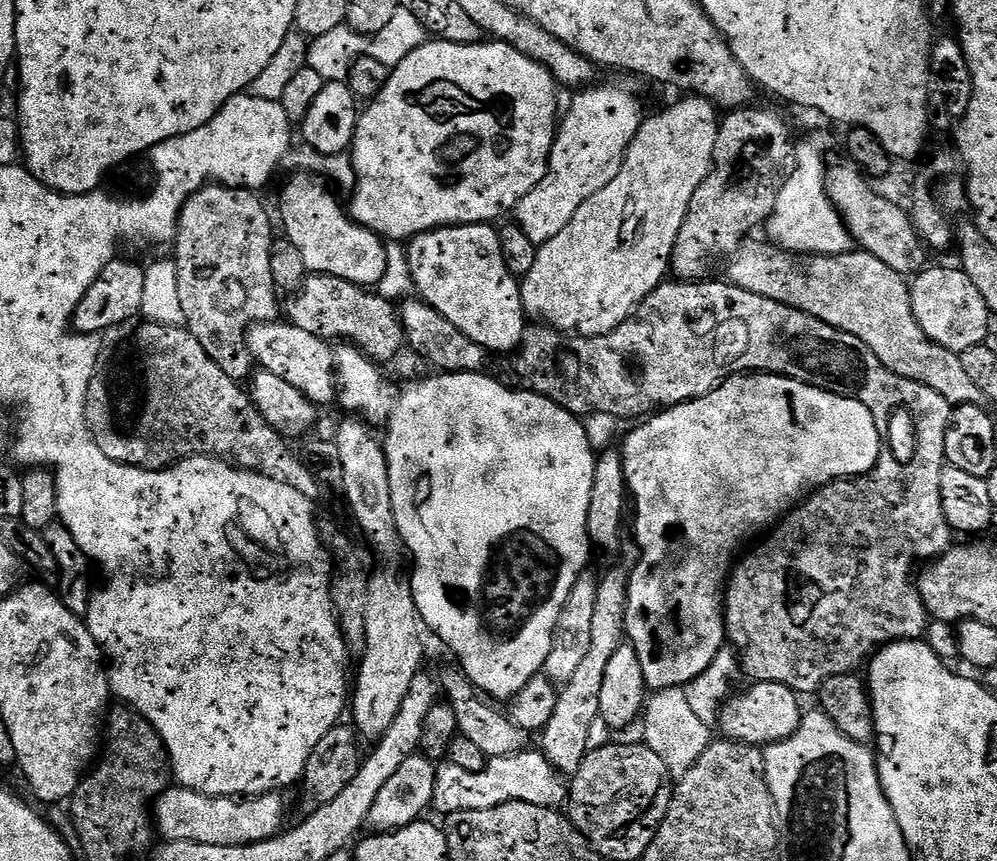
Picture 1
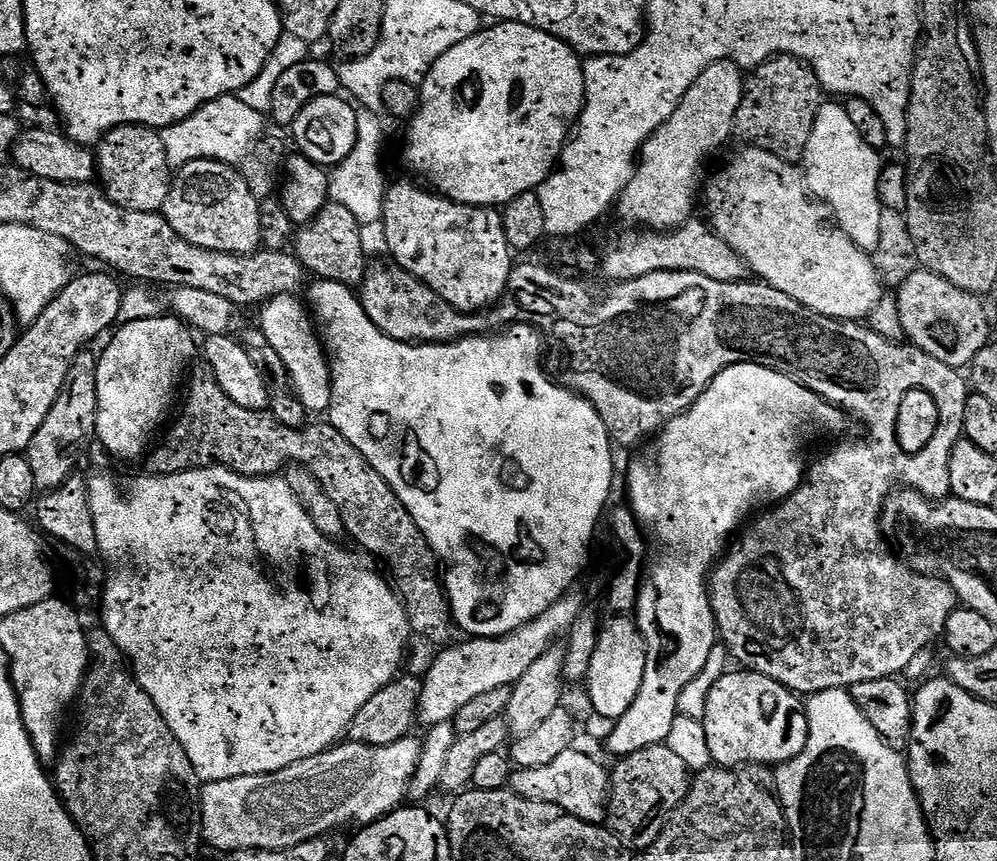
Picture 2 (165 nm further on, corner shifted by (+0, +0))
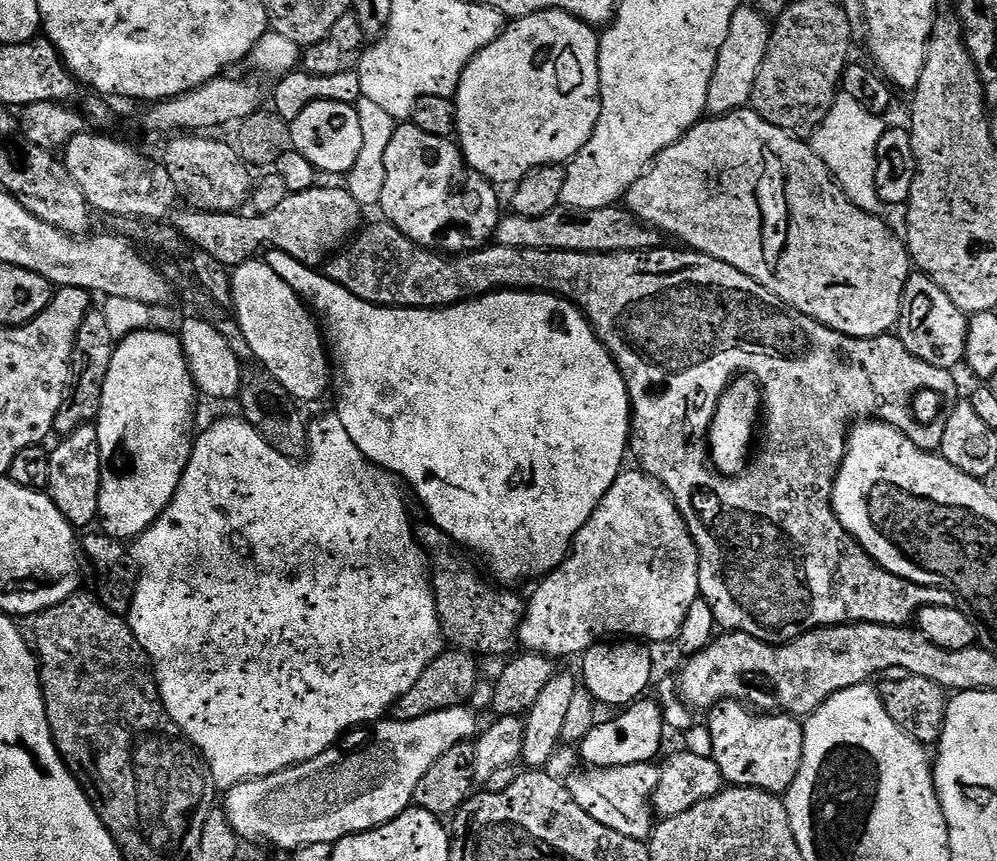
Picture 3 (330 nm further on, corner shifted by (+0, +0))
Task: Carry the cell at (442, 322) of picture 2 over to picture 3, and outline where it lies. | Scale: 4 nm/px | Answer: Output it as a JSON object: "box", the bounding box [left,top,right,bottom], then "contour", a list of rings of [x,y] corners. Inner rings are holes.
{"box":[322,222,958,644],"contour":[[[379,222],[380,224],[372,224],[368,229],[365,227],[363,231],[359,233],[345,247],[343,250],[337,251],[335,255],[331,257],[323,265],[322,271],[324,275],[328,276],[334,282],[338,282],[338,286],[342,286],[346,290],[350,290],[350,294],[354,294],[358,298],[362,298],[366,302],[371,304],[380,304],[383,308],[448,308],[452,304],[463,304],[465,300],[475,300],[477,296],[482,296],[486,292],[502,292],[505,290],[519,290],[521,292],[553,292],[556,296],[561,296],[564,300],[570,300],[577,308],[583,312],[586,319],[590,322],[592,329],[596,331],[597,338],[603,342],[606,350],[609,354],[612,355],[612,358],[618,370],[622,374],[622,378],[626,382],[626,390],[628,391],[628,397],[632,403],[632,431],[630,433],[630,456],[637,460],[639,471],[645,472],[650,478],[654,478],[659,484],[664,487],[665,490],[670,494],[670,498],[678,510],[682,514],[682,518],[686,522],[686,526],[690,530],[692,535],[692,541],[696,544],[696,550],[698,552],[698,586],[700,587],[700,599],[706,601],[710,606],[712,611],[712,617],[715,618],[717,625],[724,632],[744,632],[750,638],[758,639],[764,644],[789,644],[791,640],[796,640],[799,636],[805,636],[807,632],[812,632],[816,628],[832,628],[835,624],[881,624],[882,626],[888,626],[890,628],[902,628],[908,625],[911,625],[915,621],[916,617],[920,615],[921,612],[934,607],[946,607],[954,608],[957,607],[958,601],[956,595],[952,592],[947,592],[944,588],[927,588],[926,586],[918,586],[914,582],[906,582],[902,578],[898,578],[894,574],[887,572],[882,566],[878,566],[873,562],[873,560],[868,557],[866,550],[862,548],[860,543],[856,541],[842,526],[842,522],[838,522],[838,518],[834,514],[832,509],[832,483],[836,481],[836,475],[840,472],[840,467],[844,461],[844,455],[848,449],[848,433],[850,429],[857,422],[867,421],[869,418],[873,420],[879,420],[881,424],[889,424],[890,426],[899,430],[899,432],[904,432],[906,438],[910,438],[910,442],[914,442],[914,446],[918,446],[922,450],[927,452],[936,452],[940,447],[942,442],[942,434],[946,431],[946,422],[948,421],[947,415],[941,414],[941,416],[936,416],[933,420],[928,420],[923,424],[922,421],[916,417],[916,412],[912,409],[912,403],[916,400],[916,395],[919,392],[952,392],[956,388],[956,380],[951,371],[946,368],[939,368],[938,366],[930,366],[930,362],[922,362],[922,358],[914,358],[914,354],[910,354],[910,350],[906,350],[906,346],[902,341],[900,341],[899,335],[896,334],[885,334],[883,336],[875,336],[874,338],[854,338],[853,336],[847,336],[842,334],[838,330],[830,330],[830,326],[826,326],[822,322],[818,322],[814,318],[810,318],[806,314],[802,314],[798,310],[794,310],[789,304],[784,304],[775,296],[770,290],[766,290],[758,282],[754,282],[754,278],[750,278],[746,274],[742,274],[742,270],[734,270],[734,266],[730,266],[726,262],[721,260],[715,260],[709,256],[701,256],[698,252],[693,252],[691,250],[681,250],[679,247],[676,248],[667,248],[667,246],[661,246],[658,248],[649,248],[646,252],[611,252],[610,254],[582,254],[581,252],[567,252],[566,250],[518,250],[514,246],[502,246],[501,244],[492,242],[483,248],[479,248],[477,252],[465,252],[463,254],[456,254],[449,258],[447,255],[441,254],[439,252],[431,252],[428,248],[419,248],[414,242],[410,242],[410,238],[406,238],[404,234],[397,230],[397,228],[387,222]],[[744,377],[751,378],[758,385],[760,390],[760,395],[762,397],[762,416],[766,423],[763,425],[762,431],[758,436],[758,443],[754,448],[754,455],[749,459],[748,467],[744,469],[743,472],[738,476],[733,476],[731,478],[727,476],[721,476],[715,468],[712,467],[710,463],[710,449],[708,447],[708,431],[712,429],[712,416],[716,413],[716,407],[720,401],[722,393],[728,389],[728,385],[731,381]]]}

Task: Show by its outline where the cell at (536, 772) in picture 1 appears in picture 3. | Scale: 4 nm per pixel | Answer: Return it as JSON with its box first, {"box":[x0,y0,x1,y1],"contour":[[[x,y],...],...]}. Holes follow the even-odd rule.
{"box":[566,762,659,841],"contour":[[[649,762],[583,771],[566,780],[568,793],[574,802],[578,802],[578,806],[582,806],[582,810],[586,810],[594,822],[602,822],[602,826],[618,830],[618,834],[626,834],[626,838],[647,841],[654,827],[652,795],[658,786],[659,767]]]}

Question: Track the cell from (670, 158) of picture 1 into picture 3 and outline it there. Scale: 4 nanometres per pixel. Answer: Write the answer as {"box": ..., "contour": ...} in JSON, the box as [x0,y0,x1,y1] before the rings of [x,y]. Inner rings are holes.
{"box":[708,6,770,116],"contour":[[[752,6],[740,8],[734,14],[730,34],[726,34],[726,42],[722,42],[722,50],[710,78],[708,112],[711,115],[724,116],[751,105],[754,82],[758,82],[758,70],[762,70],[762,58],[766,58],[768,49],[770,24],[767,22],[765,13]]]}

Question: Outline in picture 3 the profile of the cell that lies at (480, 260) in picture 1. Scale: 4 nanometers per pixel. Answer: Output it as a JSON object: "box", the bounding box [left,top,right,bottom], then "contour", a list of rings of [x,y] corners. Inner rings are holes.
{"box":[378,122,502,254],"contour":[[[411,122],[397,123],[394,138],[390,138],[390,147],[386,150],[386,183],[382,185],[378,208],[384,211],[383,219],[410,238],[410,242],[441,254],[477,252],[496,235],[502,215],[496,192],[497,189],[489,180],[477,176],[476,171],[468,167],[460,153],[459,143],[426,134],[426,130],[418,130],[418,126]]]}

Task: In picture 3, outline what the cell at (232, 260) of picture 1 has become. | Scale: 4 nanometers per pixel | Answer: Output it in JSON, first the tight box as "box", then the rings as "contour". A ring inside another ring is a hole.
{"box":[164,134,254,212],"contour":[[[180,134],[168,144],[164,152],[164,164],[168,167],[168,176],[193,200],[197,209],[205,212],[233,212],[243,209],[254,187],[253,177],[248,177],[250,168],[240,157],[240,153],[230,143],[223,144],[220,140],[211,140],[208,134]]]}

